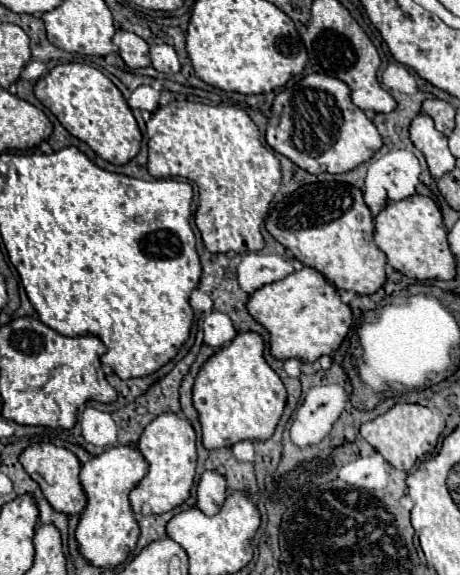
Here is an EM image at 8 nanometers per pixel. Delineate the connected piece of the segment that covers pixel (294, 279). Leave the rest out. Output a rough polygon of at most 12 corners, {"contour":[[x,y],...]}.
{"contour":[[312,267],[254,291],[276,359],[338,351],[352,309]]}

